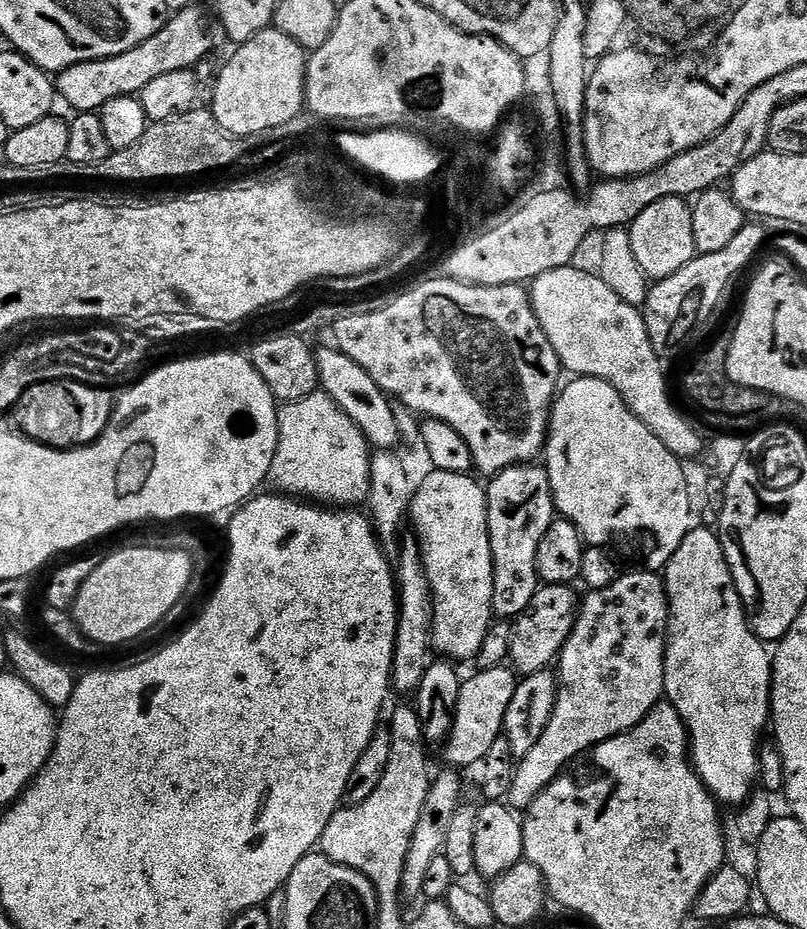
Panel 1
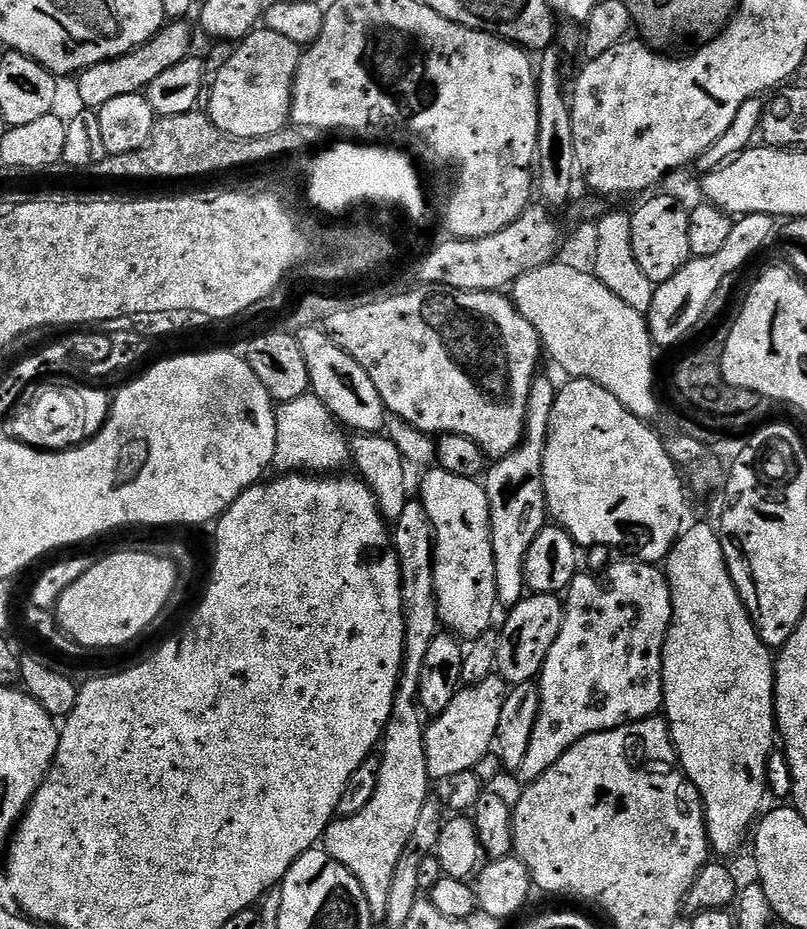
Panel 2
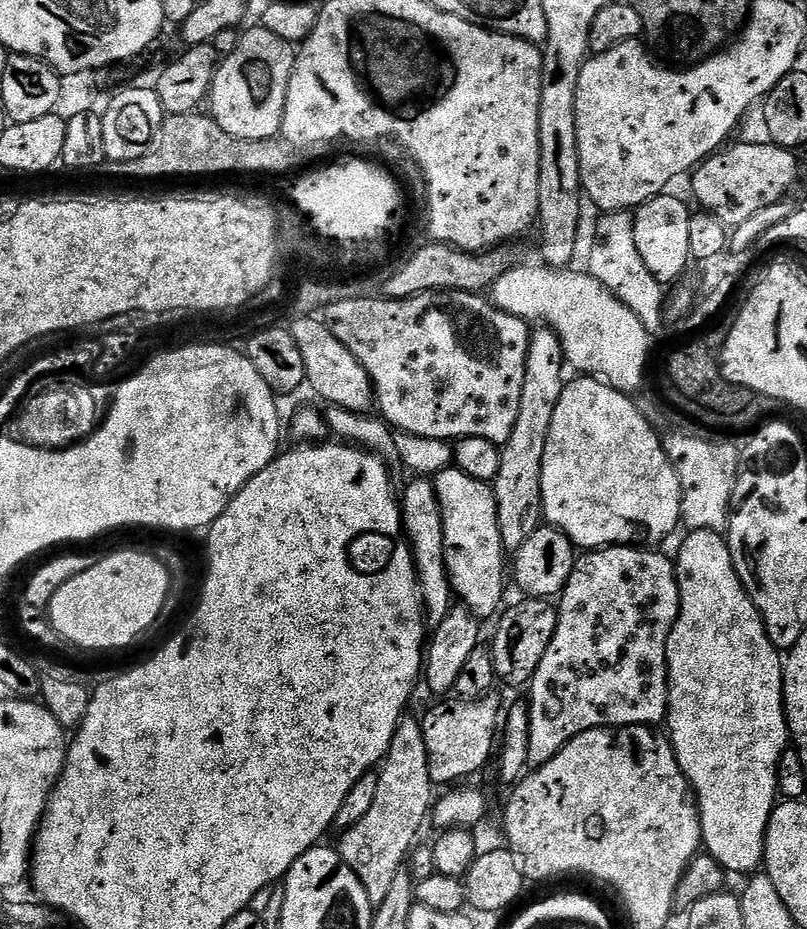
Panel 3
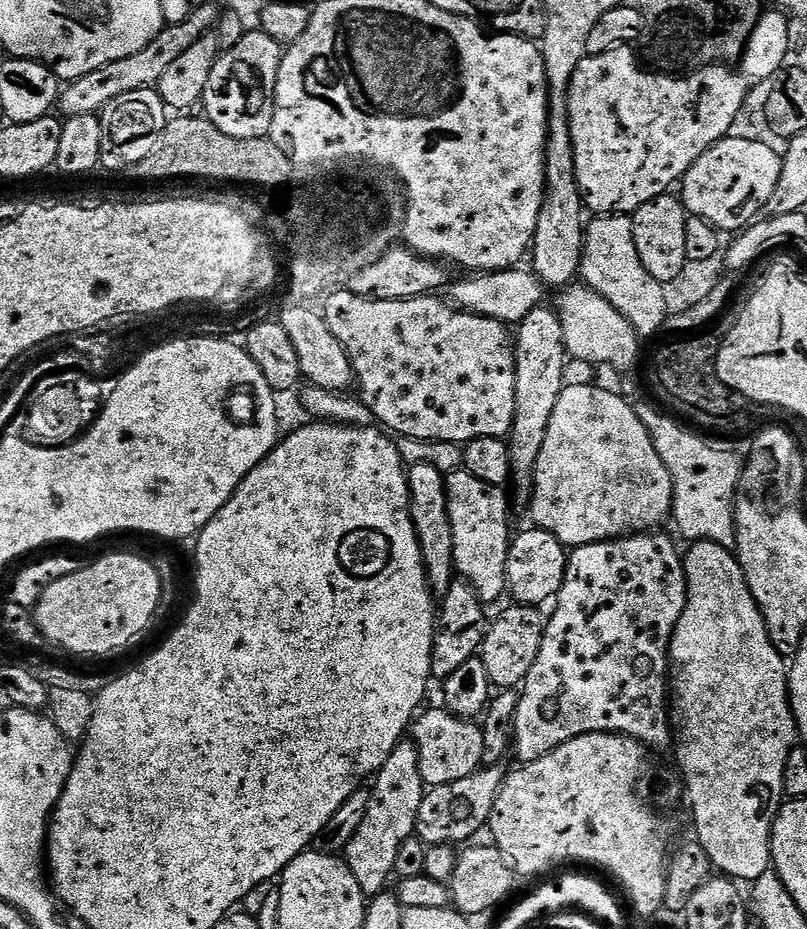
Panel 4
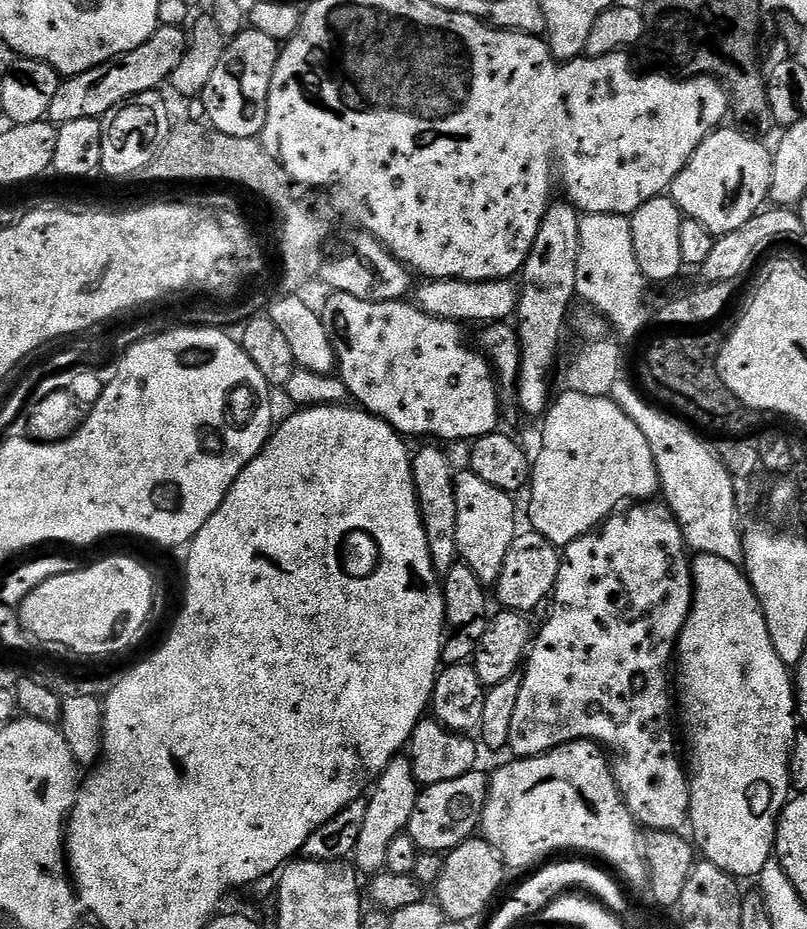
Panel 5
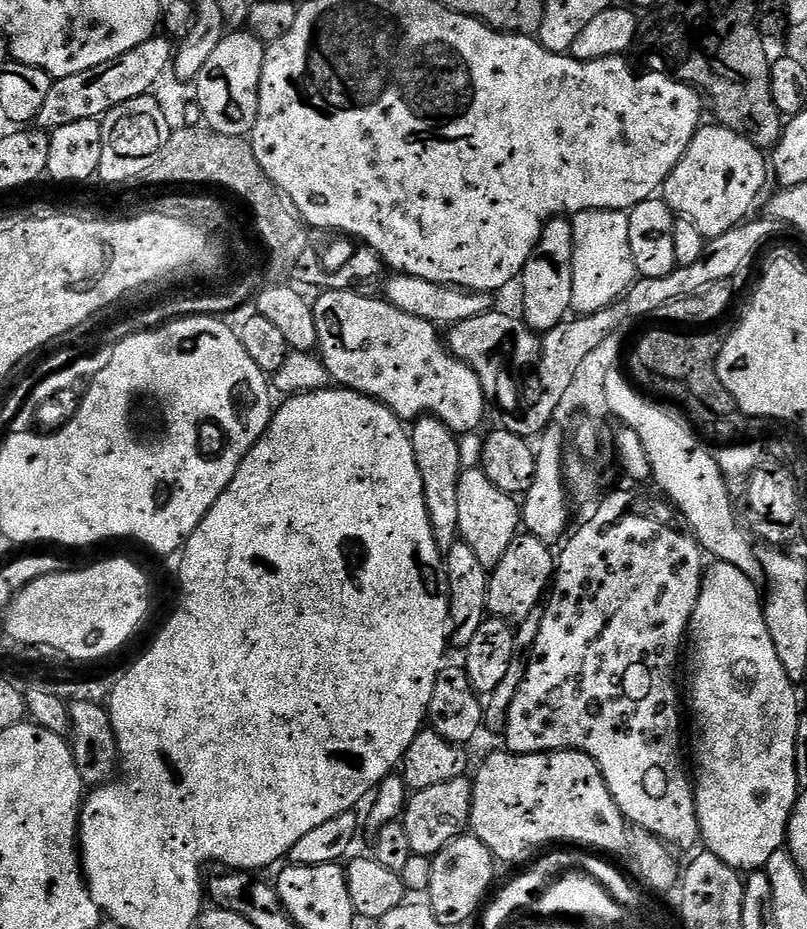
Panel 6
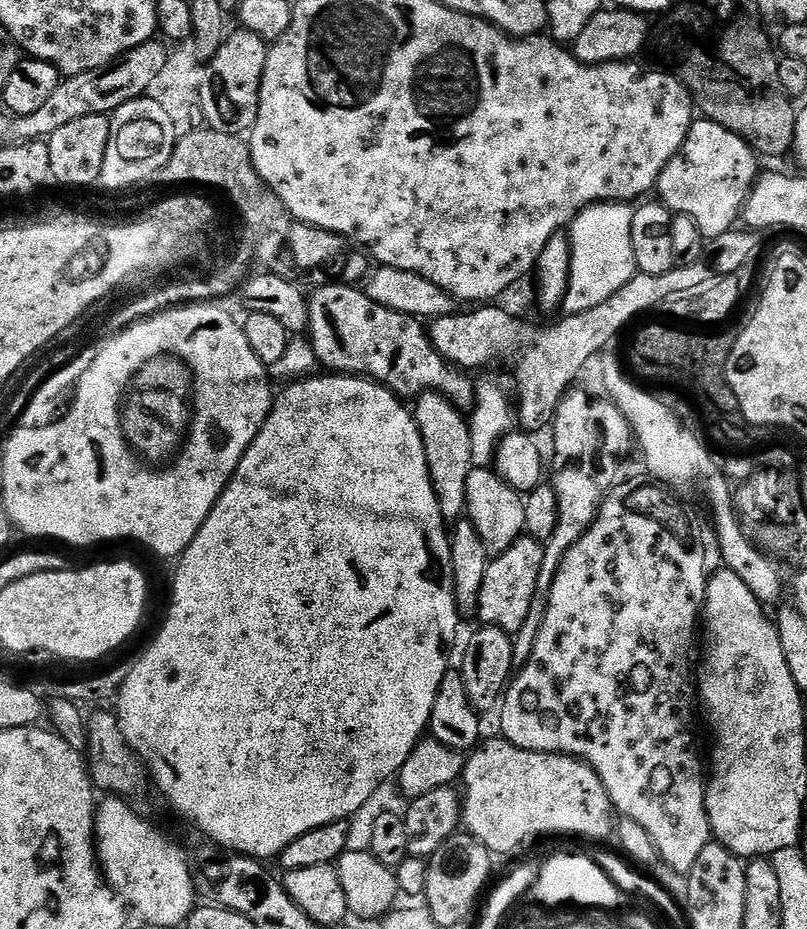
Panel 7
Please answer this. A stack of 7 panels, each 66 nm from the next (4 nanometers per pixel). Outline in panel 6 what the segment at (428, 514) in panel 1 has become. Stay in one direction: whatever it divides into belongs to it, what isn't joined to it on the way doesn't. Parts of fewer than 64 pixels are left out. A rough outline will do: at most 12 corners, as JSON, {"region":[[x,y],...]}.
{"region":[[479,468],[458,478],[459,539],[489,570],[522,508]]}

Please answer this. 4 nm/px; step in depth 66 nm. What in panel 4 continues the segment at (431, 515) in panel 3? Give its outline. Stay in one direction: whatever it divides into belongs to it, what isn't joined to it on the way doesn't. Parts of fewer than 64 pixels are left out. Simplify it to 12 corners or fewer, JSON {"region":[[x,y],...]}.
{"region":[[407,469],[408,509],[433,597],[458,576],[445,473]]}

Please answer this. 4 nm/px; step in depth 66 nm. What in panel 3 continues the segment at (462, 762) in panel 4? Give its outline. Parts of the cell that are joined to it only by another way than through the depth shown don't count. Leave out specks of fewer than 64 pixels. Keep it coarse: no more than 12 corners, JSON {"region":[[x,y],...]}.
{"region":[[489,694],[422,716],[433,785],[467,781],[498,744]]}

